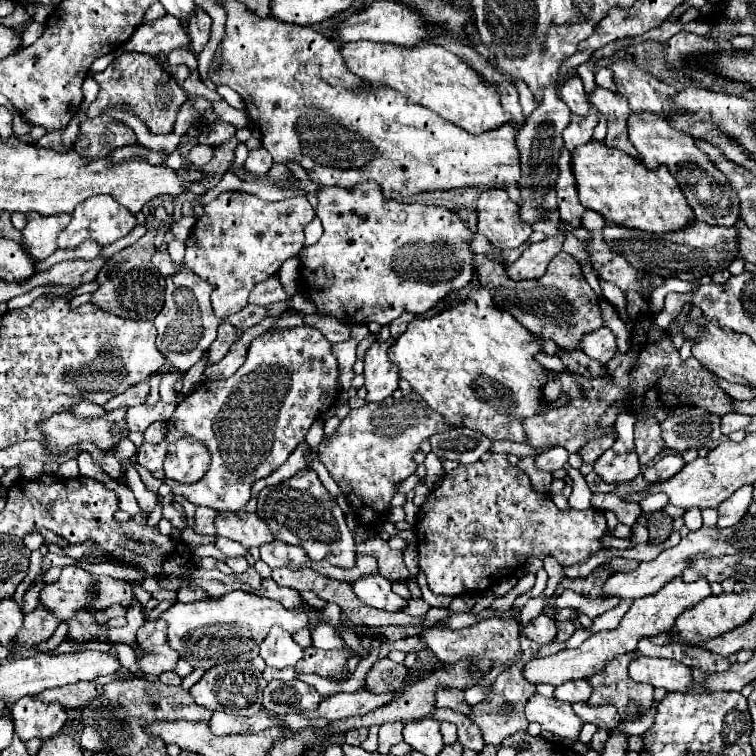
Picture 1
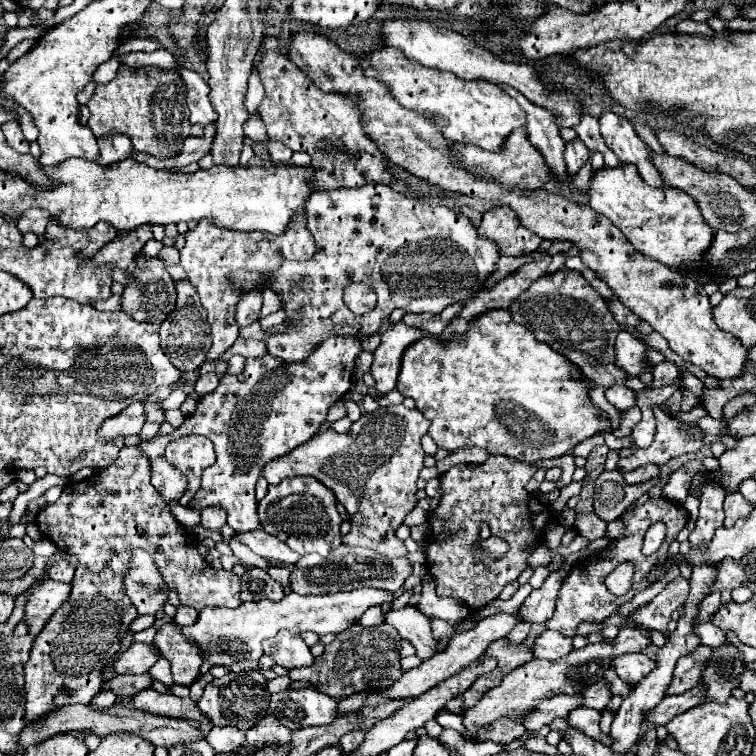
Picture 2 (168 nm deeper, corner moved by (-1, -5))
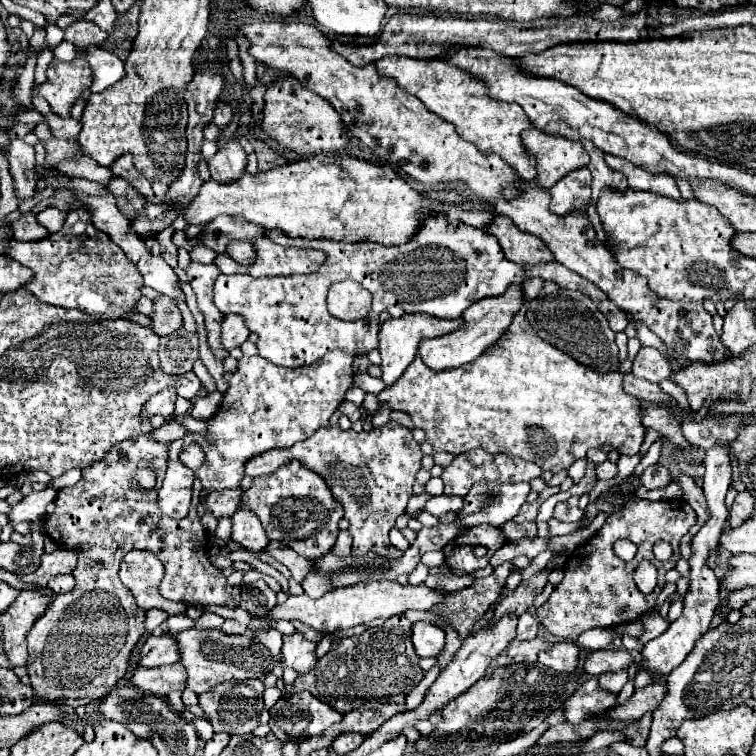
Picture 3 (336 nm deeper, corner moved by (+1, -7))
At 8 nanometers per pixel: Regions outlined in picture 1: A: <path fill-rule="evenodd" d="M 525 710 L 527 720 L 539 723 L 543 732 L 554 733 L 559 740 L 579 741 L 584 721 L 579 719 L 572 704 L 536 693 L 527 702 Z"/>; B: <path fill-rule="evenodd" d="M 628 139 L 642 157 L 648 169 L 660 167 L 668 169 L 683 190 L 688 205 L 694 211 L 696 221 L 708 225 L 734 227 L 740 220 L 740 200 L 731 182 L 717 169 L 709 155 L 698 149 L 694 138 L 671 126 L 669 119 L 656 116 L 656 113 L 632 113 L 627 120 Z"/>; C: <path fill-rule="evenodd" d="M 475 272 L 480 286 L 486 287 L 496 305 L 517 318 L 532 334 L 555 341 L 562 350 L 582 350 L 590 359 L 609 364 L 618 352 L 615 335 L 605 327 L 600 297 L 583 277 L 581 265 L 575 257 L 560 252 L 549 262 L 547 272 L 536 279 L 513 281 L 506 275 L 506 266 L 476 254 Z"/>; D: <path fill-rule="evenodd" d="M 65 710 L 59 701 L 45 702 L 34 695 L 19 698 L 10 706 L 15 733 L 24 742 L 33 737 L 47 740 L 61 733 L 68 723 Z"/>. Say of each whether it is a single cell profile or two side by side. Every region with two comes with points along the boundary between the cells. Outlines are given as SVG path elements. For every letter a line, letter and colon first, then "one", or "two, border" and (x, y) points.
A: one
B: one
C: two, border (604, 326), (589, 332), (581, 340), (582, 349)
D: one

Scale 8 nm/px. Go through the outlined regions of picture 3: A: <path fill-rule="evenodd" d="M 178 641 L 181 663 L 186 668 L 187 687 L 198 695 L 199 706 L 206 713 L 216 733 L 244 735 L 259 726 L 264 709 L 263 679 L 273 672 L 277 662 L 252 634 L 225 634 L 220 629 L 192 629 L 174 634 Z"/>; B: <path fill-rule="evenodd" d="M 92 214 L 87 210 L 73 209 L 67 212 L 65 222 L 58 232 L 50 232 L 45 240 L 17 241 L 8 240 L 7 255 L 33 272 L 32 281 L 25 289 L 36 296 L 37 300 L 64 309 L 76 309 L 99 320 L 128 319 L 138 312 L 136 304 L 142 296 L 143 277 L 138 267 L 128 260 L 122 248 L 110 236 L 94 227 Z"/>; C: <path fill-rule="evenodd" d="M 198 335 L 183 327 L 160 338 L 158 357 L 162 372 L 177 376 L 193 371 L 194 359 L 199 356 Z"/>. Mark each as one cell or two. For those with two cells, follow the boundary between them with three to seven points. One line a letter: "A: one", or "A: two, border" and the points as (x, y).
A: two, border (262, 680), (257, 677), (227, 679), (198, 695)
B: one
C: one

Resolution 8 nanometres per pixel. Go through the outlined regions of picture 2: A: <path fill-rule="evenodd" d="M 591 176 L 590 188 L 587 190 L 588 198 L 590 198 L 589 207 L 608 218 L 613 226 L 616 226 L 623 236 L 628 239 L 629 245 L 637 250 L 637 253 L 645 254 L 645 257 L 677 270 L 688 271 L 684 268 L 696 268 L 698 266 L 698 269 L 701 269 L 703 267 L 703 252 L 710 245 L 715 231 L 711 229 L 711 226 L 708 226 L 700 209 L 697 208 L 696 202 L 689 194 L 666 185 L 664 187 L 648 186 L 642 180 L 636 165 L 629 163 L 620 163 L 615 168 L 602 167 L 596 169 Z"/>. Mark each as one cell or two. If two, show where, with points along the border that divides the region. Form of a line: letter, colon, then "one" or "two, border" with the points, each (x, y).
A: one

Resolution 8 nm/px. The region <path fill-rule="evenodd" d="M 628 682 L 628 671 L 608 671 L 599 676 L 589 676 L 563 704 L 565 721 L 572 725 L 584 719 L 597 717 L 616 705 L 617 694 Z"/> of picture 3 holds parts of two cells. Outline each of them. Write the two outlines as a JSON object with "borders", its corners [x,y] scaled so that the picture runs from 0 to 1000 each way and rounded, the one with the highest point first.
{"borders":[[[[804,888],[791,894],[794,907],[802,914],[819,917],[824,907],[831,902],[831,888]]],[[[779,894],[774,905],[770,905],[769,910],[763,910],[763,914],[759,914],[749,925],[749,930],[745,931],[747,954],[757,959],[763,959],[769,958],[772,951],[794,947],[815,933],[815,925],[816,917],[802,914],[800,910],[794,907],[791,894]]]]}

